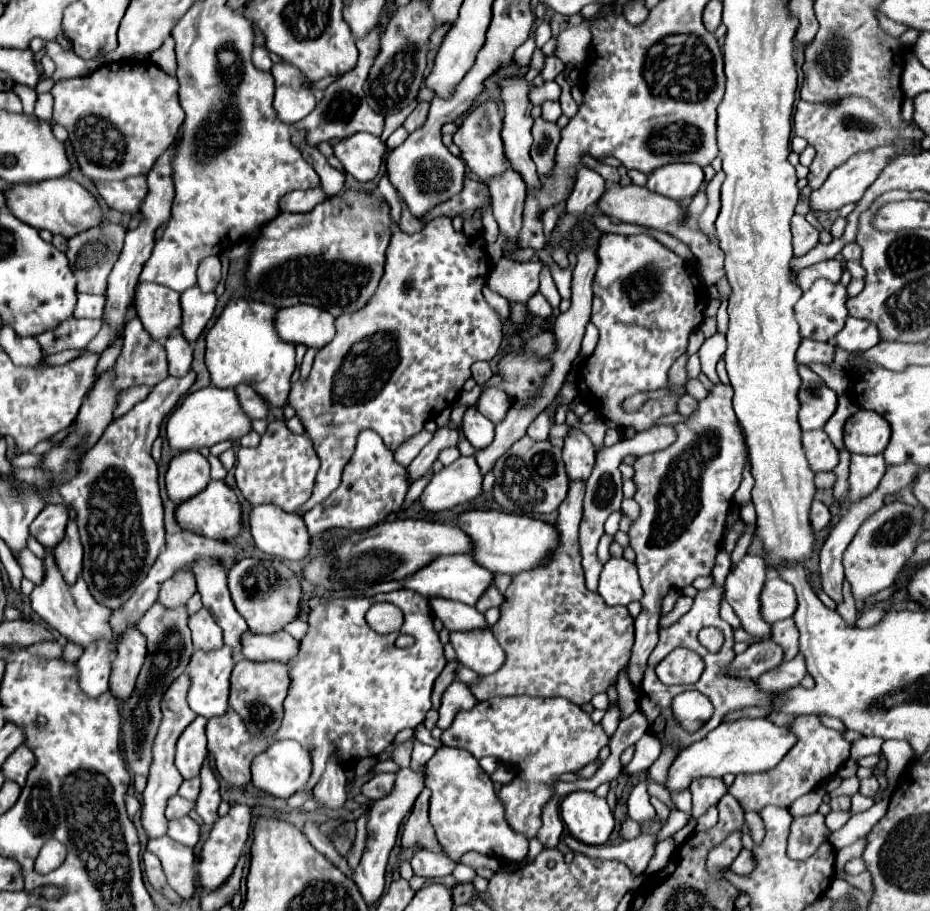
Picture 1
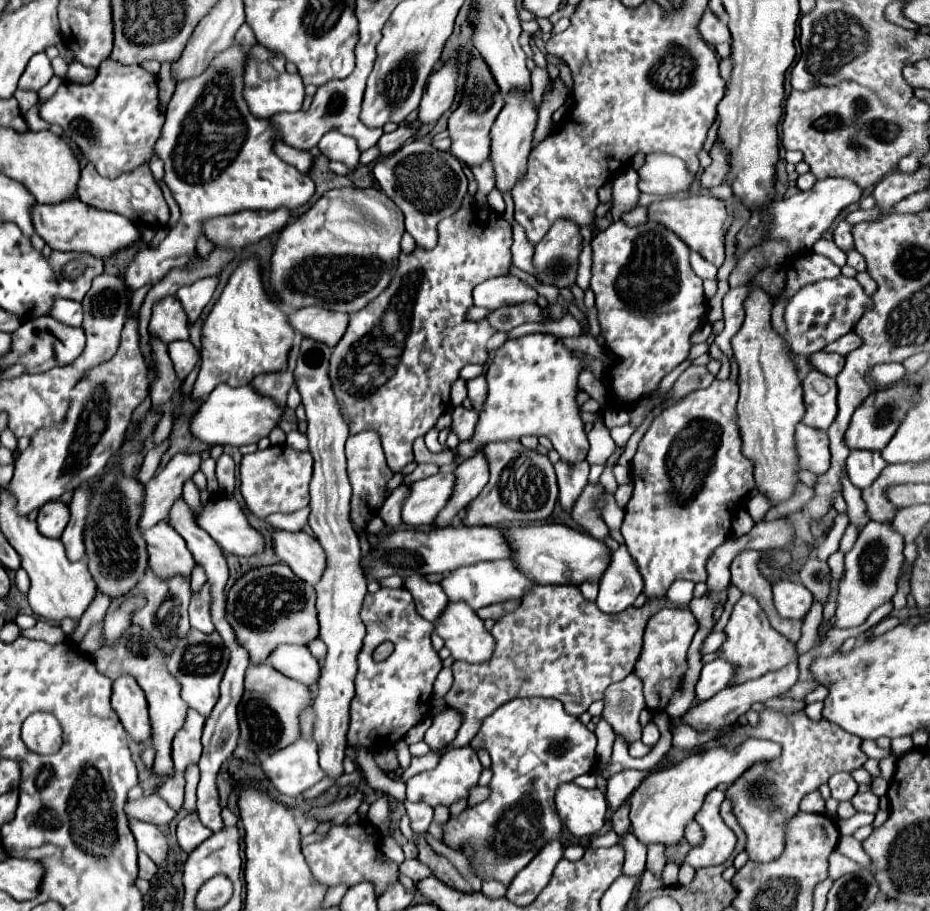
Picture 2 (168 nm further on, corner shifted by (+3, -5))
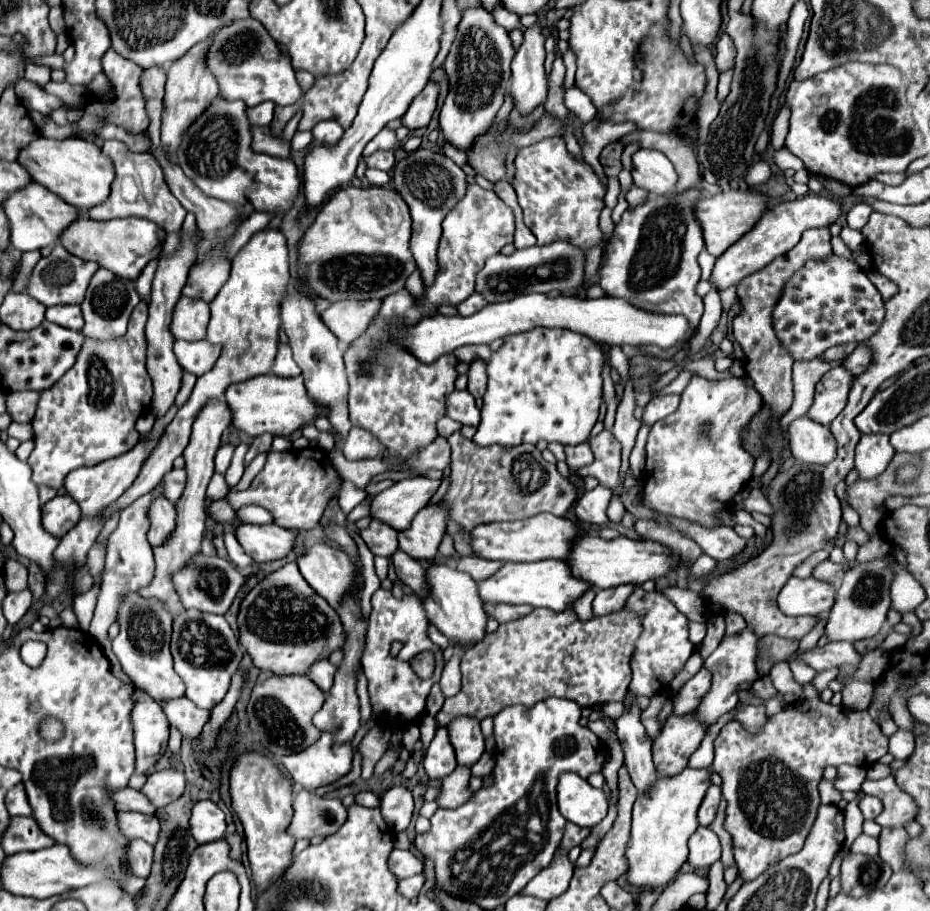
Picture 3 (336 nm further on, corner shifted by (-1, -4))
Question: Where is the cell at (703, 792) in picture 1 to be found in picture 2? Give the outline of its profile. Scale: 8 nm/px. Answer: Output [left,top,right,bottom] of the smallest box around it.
[685,788,735,868]

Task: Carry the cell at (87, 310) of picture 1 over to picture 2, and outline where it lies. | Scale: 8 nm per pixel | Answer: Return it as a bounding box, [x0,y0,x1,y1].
[51,300,83,326]

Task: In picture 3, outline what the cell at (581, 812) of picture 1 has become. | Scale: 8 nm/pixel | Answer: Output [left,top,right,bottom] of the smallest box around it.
[557,771,607,827]

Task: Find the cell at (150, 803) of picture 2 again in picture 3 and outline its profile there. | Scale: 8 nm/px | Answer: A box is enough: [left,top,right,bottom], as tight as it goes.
[109,787,157,815]

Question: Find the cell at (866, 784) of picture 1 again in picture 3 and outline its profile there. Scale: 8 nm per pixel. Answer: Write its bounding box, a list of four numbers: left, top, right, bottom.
[859,795,883,819]

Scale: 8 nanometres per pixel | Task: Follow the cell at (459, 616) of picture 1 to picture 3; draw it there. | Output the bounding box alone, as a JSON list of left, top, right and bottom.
[391,549,429,597]

